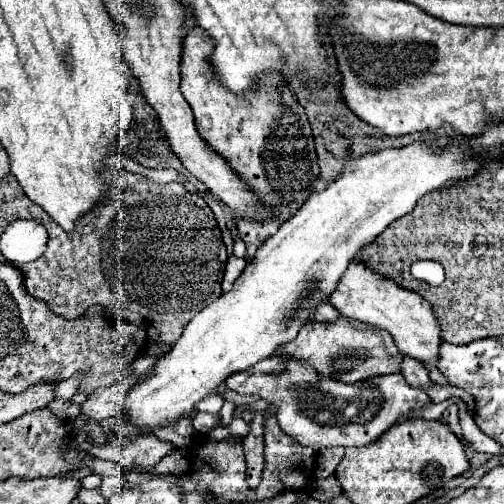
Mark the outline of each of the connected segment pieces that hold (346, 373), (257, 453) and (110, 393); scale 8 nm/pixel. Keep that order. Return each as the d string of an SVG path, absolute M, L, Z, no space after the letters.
M342 315L332 325L318 325L316 321L310 321L308 325L304 325L304 329L300 329L296 341L284 345L284 349L280 349L280 353L276 355L284 359L302 359L312 365L312 369L316 369L322 377L336 377L344 383L356 383L376 375L400 373L402 363L402 355L388 331L364 325L362 321Z
M256 413L252 423L250 423L250 433L242 441L244 457L246 457L246 481L248 487L254 489L258 487L258 481L264 471L264 415Z
M122 379L110 387L100 387L90 393L88 401L80 407L82 415L92 421L102 421L108 417L120 417L120 405L124 403L124 397L128 397L128 389L136 385L134 379Z

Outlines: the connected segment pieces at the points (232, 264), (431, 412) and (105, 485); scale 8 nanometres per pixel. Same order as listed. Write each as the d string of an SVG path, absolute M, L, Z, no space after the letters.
M236 255L228 257L228 265L226 265L226 273L224 273L224 281L222 281L222 291L230 291L234 281L240 277L240 273L244 271L244 267L248 265L248 259L240 259Z
M452 399L450 401L444 401L444 403L432 403L424 409L420 409L420 413L412 413L412 417L422 417L422 419L440 419L442 413L452 405Z
M102 477L100 489L102 489L102 495L106 499L114 497L122 487L124 487L124 477Z

